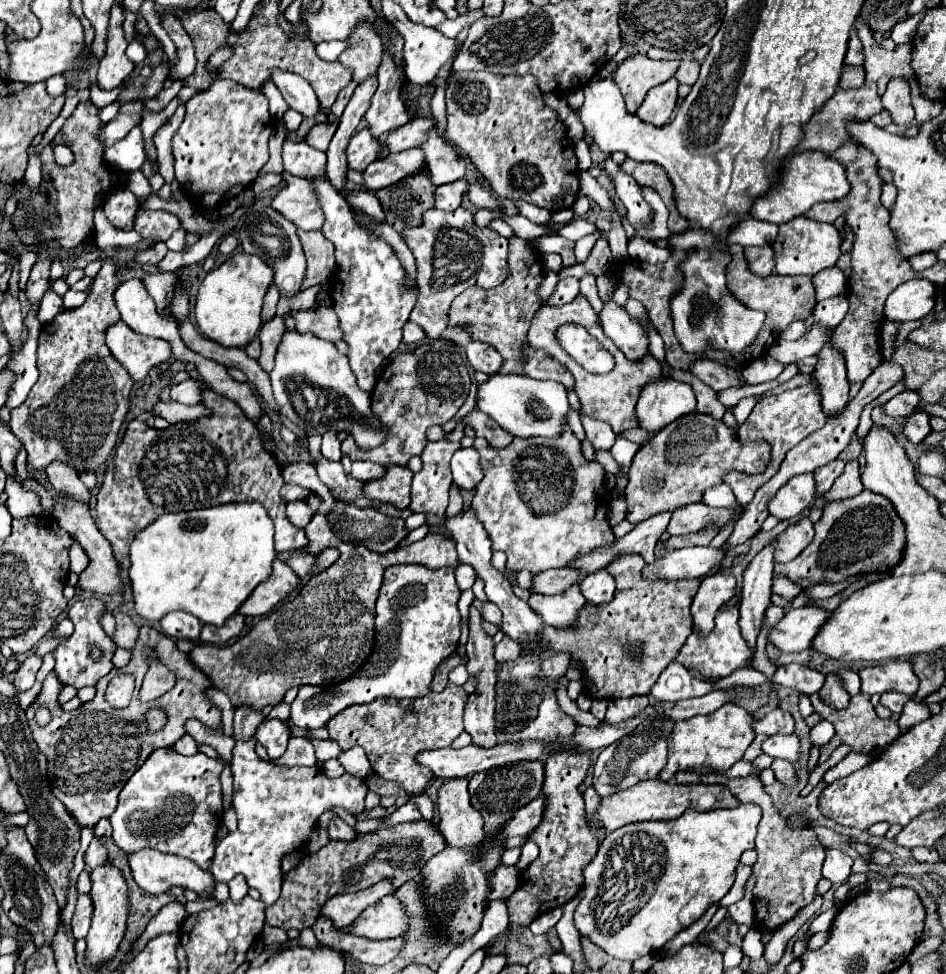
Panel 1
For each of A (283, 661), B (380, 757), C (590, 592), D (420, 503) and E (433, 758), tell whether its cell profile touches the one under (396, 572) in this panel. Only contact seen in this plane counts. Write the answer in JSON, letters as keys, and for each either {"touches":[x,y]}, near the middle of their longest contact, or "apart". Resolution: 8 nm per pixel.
{"A":{"touches":[373,618]},"B":{"touches":[360,704]},"C":"apart","D":"apart","E":"apart"}

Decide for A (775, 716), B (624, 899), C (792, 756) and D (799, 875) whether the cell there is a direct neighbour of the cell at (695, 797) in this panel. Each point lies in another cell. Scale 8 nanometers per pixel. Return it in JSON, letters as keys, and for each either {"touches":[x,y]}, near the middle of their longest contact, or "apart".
{"A":"apart","B":{"touches":[676,817]},"C":"apart","D":{"touches":[723,785]}}

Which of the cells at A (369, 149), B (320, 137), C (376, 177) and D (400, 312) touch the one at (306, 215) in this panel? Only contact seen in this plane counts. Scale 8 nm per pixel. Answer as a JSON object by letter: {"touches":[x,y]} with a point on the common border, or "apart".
{"A":"apart","B":"apart","C":"apart","D":{"touches":[314,192]}}

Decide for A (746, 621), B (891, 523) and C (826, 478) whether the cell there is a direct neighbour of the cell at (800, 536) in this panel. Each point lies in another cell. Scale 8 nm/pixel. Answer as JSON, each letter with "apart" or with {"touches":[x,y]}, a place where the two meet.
{"A":{"touches":[776,549]},"B":{"touches":[802,551]},"C":"apart"}

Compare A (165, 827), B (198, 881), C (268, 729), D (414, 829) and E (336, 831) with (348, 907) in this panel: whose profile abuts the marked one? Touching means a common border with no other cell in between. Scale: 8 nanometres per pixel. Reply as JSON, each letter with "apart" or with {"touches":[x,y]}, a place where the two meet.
{"A":"apart","B":"apart","C":"apart","D":{"touches":[356,891]},"E":"apart"}

